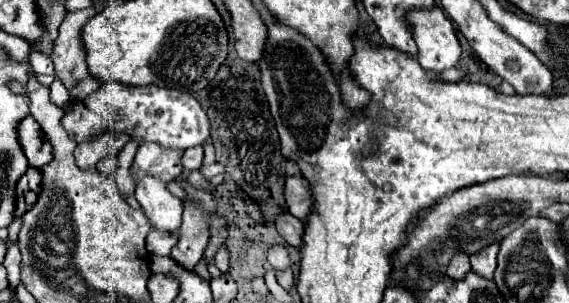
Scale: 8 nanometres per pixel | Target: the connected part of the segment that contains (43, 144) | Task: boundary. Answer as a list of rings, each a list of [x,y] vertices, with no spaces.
[[[26,116],[20,120],[18,128],[20,136],[20,146],[24,148],[24,156],[28,156],[28,164],[34,168],[42,168],[52,160],[52,146],[50,142],[42,136],[40,126],[32,116]]]

